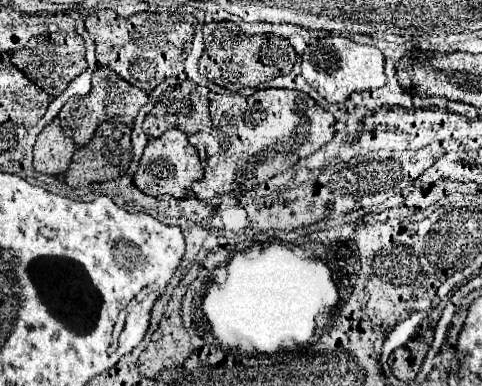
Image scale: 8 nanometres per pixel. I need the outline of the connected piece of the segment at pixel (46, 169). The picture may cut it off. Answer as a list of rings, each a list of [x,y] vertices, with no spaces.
[[[54,120],[36,138],[34,168],[36,172],[42,174],[52,174],[52,176],[64,174],[68,170],[74,152],[76,144],[60,130],[60,124]]]

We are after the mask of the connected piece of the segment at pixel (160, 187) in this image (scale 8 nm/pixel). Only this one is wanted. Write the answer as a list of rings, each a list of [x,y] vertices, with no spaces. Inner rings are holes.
[[[168,130],[160,138],[150,140],[142,158],[140,168],[134,174],[134,184],[148,196],[162,196],[170,194],[174,198],[184,198],[192,184],[202,180],[204,170],[198,158],[198,150],[188,142],[186,134],[180,130]]]

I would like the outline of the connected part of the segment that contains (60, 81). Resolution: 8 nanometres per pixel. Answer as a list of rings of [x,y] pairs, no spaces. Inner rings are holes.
[[[64,32],[42,34],[42,36],[32,38],[22,50],[14,52],[10,56],[10,60],[28,80],[38,84],[52,98],[60,96],[66,90],[66,86],[88,68],[86,58],[84,58],[84,40],[82,40],[82,36],[78,36],[78,34],[70,36],[70,34],[64,34]]]

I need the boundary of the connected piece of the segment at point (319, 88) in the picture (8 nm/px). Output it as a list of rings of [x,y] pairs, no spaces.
[[[342,36],[320,38],[316,44],[310,44],[304,50],[302,76],[326,102],[344,102],[354,92],[372,90],[386,84],[384,54],[376,46],[362,46]]]

